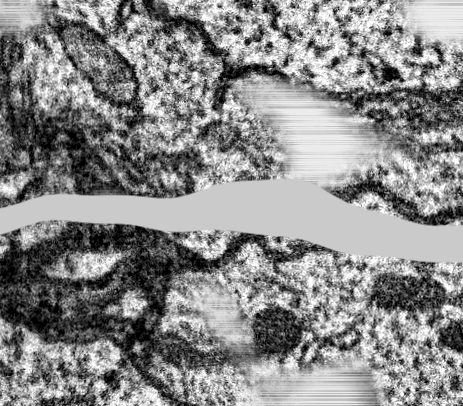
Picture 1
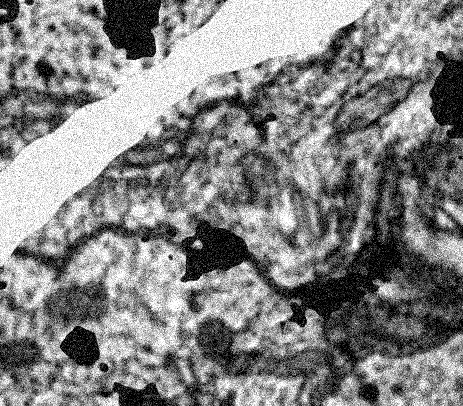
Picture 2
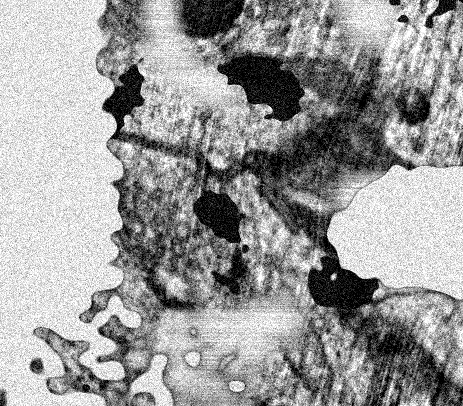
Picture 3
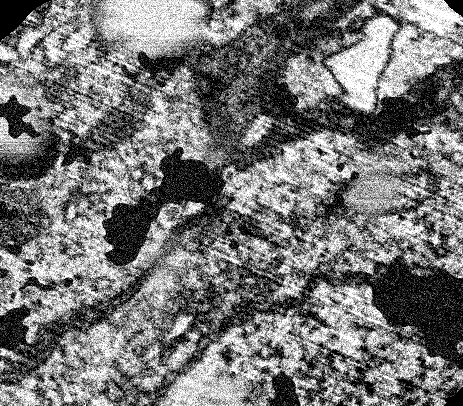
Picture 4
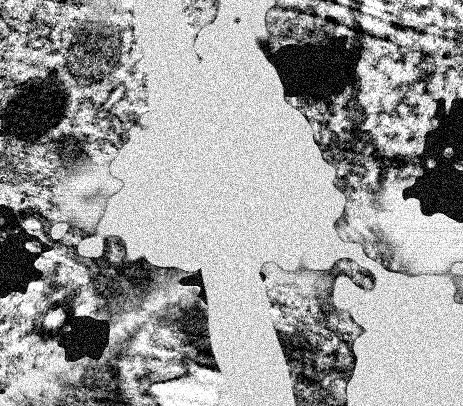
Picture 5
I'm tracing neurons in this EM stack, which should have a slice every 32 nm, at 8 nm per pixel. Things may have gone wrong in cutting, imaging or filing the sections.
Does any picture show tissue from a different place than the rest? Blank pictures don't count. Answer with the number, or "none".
none

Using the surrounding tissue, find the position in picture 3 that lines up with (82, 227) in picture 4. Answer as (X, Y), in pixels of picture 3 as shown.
(156, 80)

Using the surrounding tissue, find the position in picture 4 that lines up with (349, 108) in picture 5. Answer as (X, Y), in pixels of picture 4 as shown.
(232, 314)

